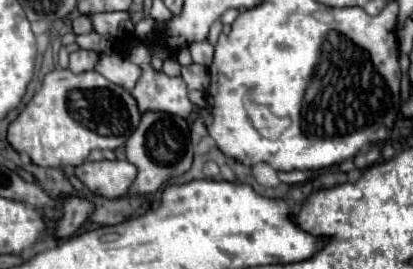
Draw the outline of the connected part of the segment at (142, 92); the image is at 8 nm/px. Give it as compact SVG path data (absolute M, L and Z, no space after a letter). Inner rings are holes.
M142 71L132 95L140 105L140 113L152 109L174 113L186 119L192 111L188 89L182 77L146 77L146 71Z

